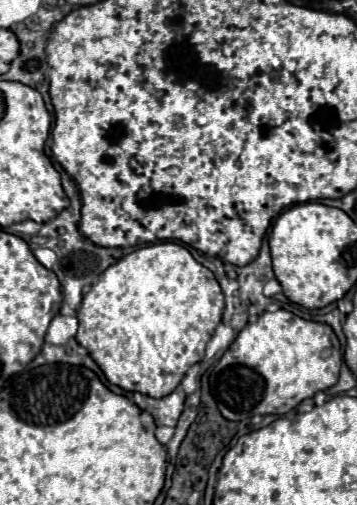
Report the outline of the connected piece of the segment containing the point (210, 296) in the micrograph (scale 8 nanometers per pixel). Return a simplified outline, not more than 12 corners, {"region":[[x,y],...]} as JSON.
{"region":[[177,242],[123,256],[77,310],[111,384],[163,398],[225,300]]}

